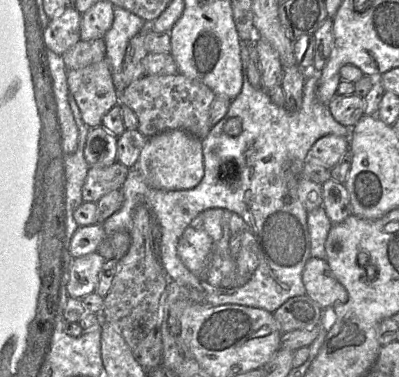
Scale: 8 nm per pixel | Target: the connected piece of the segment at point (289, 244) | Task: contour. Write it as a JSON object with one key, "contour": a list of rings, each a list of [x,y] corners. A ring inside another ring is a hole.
{"contour":[[[242,42],[241,44],[241,61],[242,61],[242,76],[243,85],[240,93],[231,101],[225,116],[214,125],[205,139],[202,140],[202,152],[204,160],[204,176],[200,183],[193,189],[166,191],[154,189],[150,187],[144,180],[139,170],[129,168],[127,178],[121,188],[123,193],[123,203],[118,211],[108,217],[103,223],[106,238],[98,247],[97,252],[106,260],[114,259],[115,254],[112,247],[112,236],[118,231],[127,231],[131,234],[133,230],[133,211],[139,204],[147,206],[152,214],[152,218],[159,225],[161,230],[159,261],[169,277],[169,280],[174,280],[179,284],[202,290],[207,304],[220,306],[225,304],[237,304],[254,308],[261,308],[268,312],[274,313],[288,299],[296,296],[306,295],[306,289],[302,281],[302,272],[310,254],[310,235],[308,230],[308,211],[299,201],[297,195],[298,179],[302,175],[304,163],[309,158],[309,151],[314,143],[321,137],[329,134],[350,137],[350,127],[340,124],[332,116],[328,104],[320,102],[316,96],[316,88],[318,74],[313,69],[304,71],[305,81],[303,86],[303,99],[301,108],[295,112],[287,111],[283,106],[277,106],[271,101],[268,91],[263,88],[254,88],[248,80],[248,64],[249,64],[249,44]],[[231,118],[240,118],[242,122],[242,132],[238,136],[229,136],[224,132],[224,126]]]}

